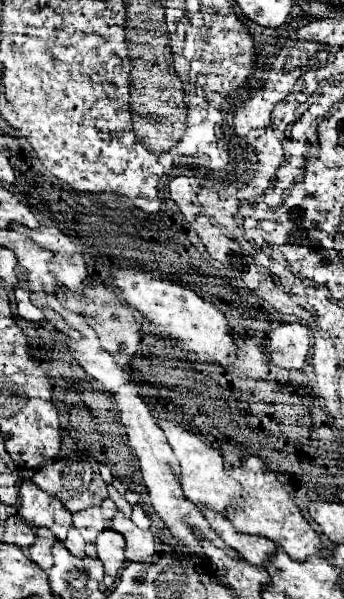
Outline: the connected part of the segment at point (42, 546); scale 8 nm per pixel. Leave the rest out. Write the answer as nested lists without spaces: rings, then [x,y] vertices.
[[[39,527],[37,529],[37,537],[35,543],[29,547],[29,555],[31,559],[41,567],[41,569],[49,569],[53,565],[53,555],[51,555],[51,545],[55,543],[55,537],[49,529]]]

